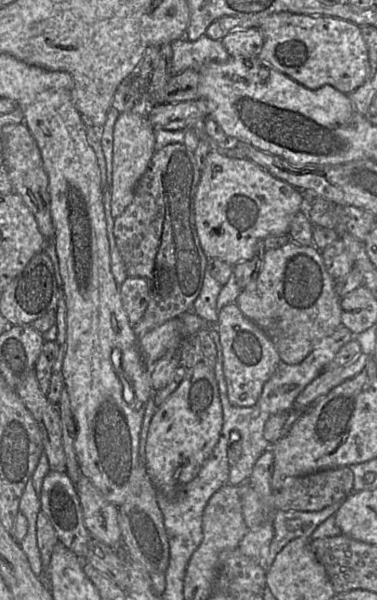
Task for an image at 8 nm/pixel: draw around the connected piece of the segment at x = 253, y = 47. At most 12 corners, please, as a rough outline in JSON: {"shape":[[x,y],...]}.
{"shape":[[258,28],[228,32],[221,42],[230,57],[258,56]]}

